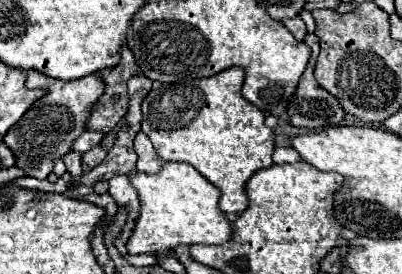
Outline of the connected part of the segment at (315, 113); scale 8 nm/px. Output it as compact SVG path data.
M307 34L305 41L313 49L313 57L309 61L307 71L303 73L303 79L299 81L297 93L291 97L287 113L291 115L291 125L297 127L309 127L309 129L323 129L323 127L335 127L341 125L345 119L345 111L339 105L339 101L329 95L313 77L313 65L315 57L320 53L319 39L315 34Z

